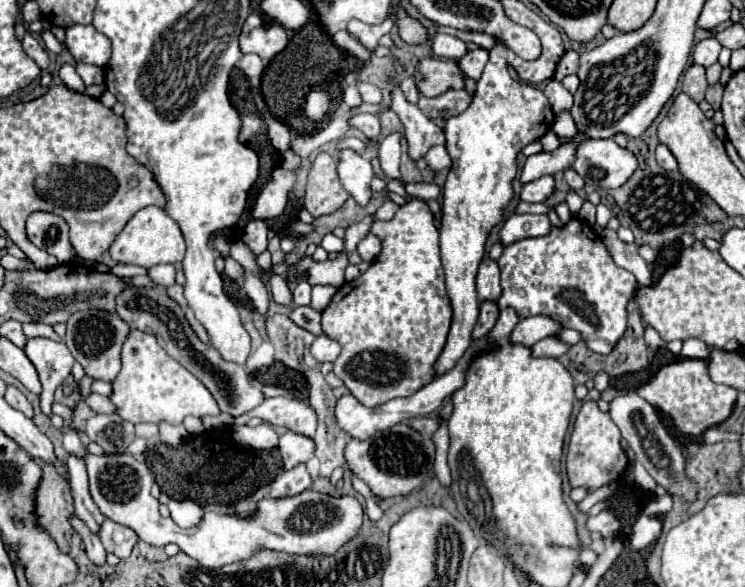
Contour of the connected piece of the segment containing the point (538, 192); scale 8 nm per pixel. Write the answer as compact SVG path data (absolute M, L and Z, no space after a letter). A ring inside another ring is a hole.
M545 175L537 181L531 181L527 185L523 185L523 191L521 191L521 201L527 201L527 203L543 203L551 193L553 193L553 177L551 175Z

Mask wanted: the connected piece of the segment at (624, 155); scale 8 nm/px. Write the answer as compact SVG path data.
M585 139L577 145L571 169L583 177L587 185L617 189L633 175L637 159L613 139Z

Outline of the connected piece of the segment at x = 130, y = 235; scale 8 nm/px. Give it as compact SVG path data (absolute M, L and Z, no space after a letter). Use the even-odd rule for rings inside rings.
M145 207L129 219L129 223L111 243L109 255L117 263L139 265L139 267L149 269L159 263L181 261L181 257L185 255L185 239L181 237L181 229L177 229L177 223L161 207Z

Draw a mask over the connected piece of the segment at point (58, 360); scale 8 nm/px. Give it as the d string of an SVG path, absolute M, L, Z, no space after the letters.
M41 337L27 341L25 355L35 365L39 381L43 385L40 408L45 415L51 416L55 389L71 375L75 359L63 341L51 341Z

